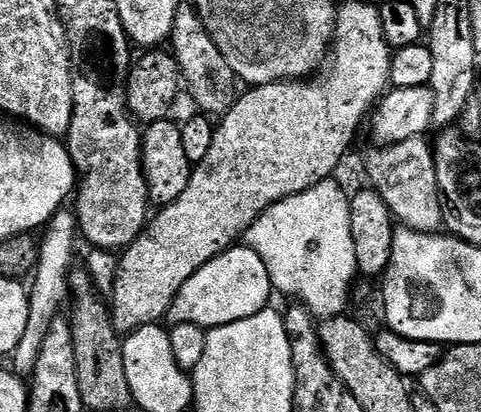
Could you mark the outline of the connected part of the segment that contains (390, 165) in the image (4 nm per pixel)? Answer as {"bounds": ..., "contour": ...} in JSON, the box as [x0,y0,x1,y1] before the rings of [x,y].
{"bounds":[365,138,447,235],"contour":[[[424,138],[408,139],[402,143],[378,146],[365,163],[365,175],[369,178],[368,186],[383,197],[387,209],[400,226],[431,235],[440,232],[444,223],[446,226],[447,211],[435,173],[433,148],[425,142]]]}

